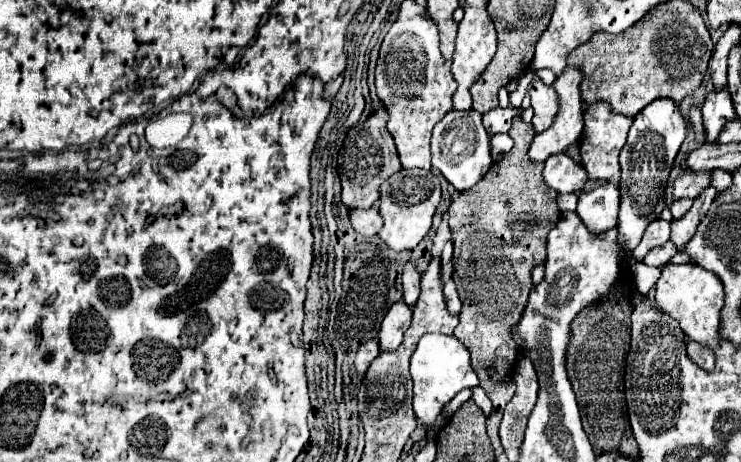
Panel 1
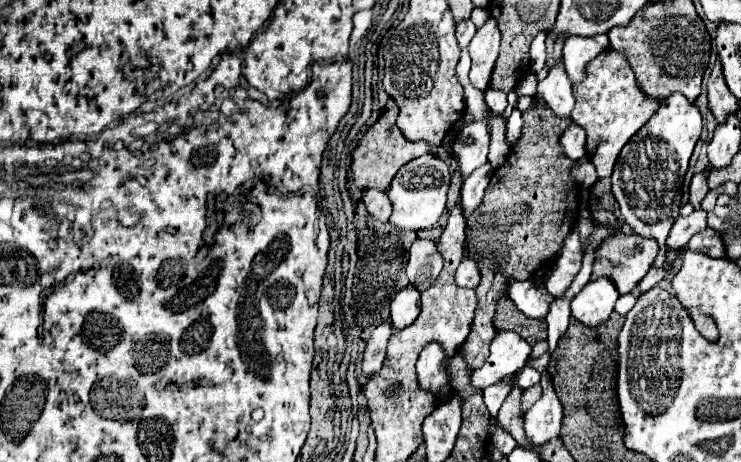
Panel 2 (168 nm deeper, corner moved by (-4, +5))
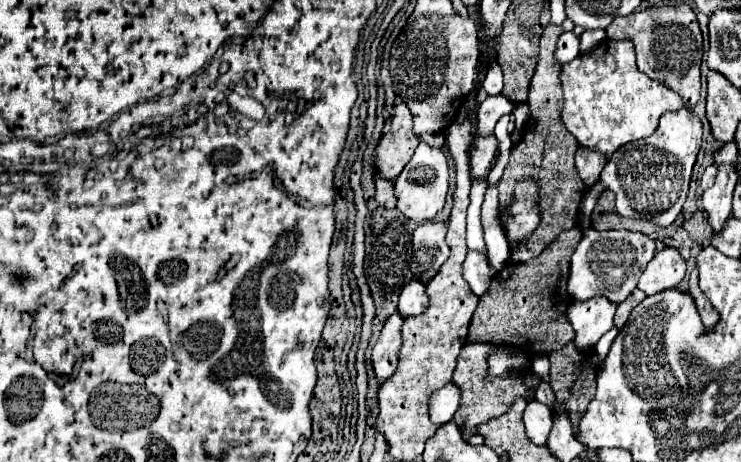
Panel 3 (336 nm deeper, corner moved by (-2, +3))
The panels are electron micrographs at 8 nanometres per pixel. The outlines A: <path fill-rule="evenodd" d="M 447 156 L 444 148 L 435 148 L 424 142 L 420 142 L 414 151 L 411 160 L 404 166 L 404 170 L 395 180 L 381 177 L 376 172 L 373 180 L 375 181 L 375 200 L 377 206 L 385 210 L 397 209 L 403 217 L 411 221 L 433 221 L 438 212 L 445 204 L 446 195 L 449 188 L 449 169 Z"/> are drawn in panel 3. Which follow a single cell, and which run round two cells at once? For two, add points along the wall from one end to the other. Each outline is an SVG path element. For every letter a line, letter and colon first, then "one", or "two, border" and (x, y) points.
A: two, border (393, 180), (396, 196), (395, 208)

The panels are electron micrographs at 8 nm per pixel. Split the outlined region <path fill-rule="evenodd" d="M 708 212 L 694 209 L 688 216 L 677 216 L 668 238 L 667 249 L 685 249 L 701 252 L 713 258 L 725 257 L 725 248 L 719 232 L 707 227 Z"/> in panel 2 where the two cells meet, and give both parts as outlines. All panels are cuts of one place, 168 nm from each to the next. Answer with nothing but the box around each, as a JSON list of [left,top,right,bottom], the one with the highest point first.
[[666,208,708,249],[686,227,725,258]]

